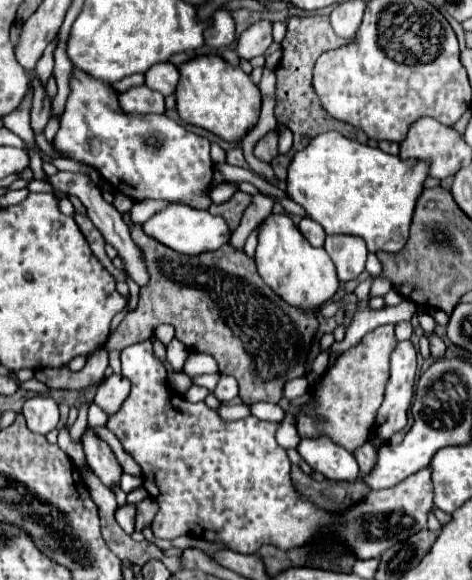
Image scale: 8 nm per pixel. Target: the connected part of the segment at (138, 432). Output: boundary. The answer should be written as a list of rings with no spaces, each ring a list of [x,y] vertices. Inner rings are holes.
[[[142,341],[140,345],[130,345],[122,351],[122,375],[130,379],[132,391],[120,411],[108,419],[106,427],[140,465],[144,489],[160,507],[152,523],[152,533],[156,537],[176,539],[180,535],[194,535],[210,543],[220,543],[224,549],[250,555],[262,545],[290,551],[312,543],[312,539],[336,535],[336,541],[346,545],[356,559],[378,559],[394,543],[406,541],[412,533],[426,529],[426,515],[434,507],[428,469],[422,469],[390,489],[370,491],[360,503],[342,513],[330,513],[296,491],[290,479],[290,459],[274,439],[278,423],[262,421],[254,415],[238,421],[222,421],[218,411],[210,409],[204,401],[188,402],[166,383],[166,369],[154,355],[152,341]]]

